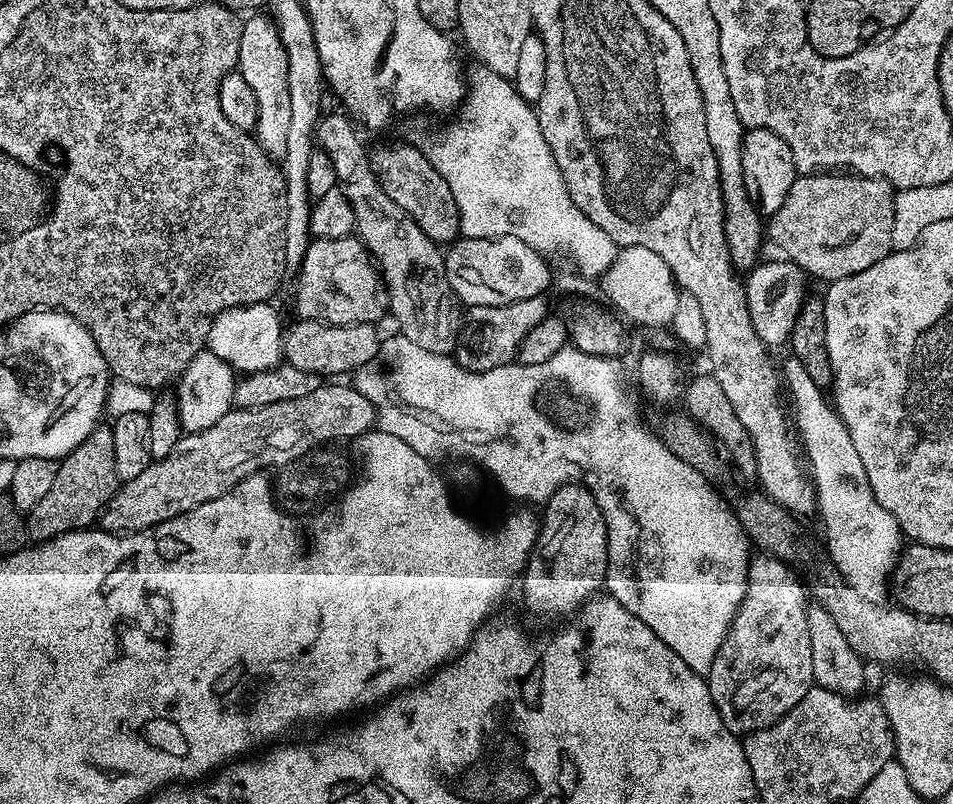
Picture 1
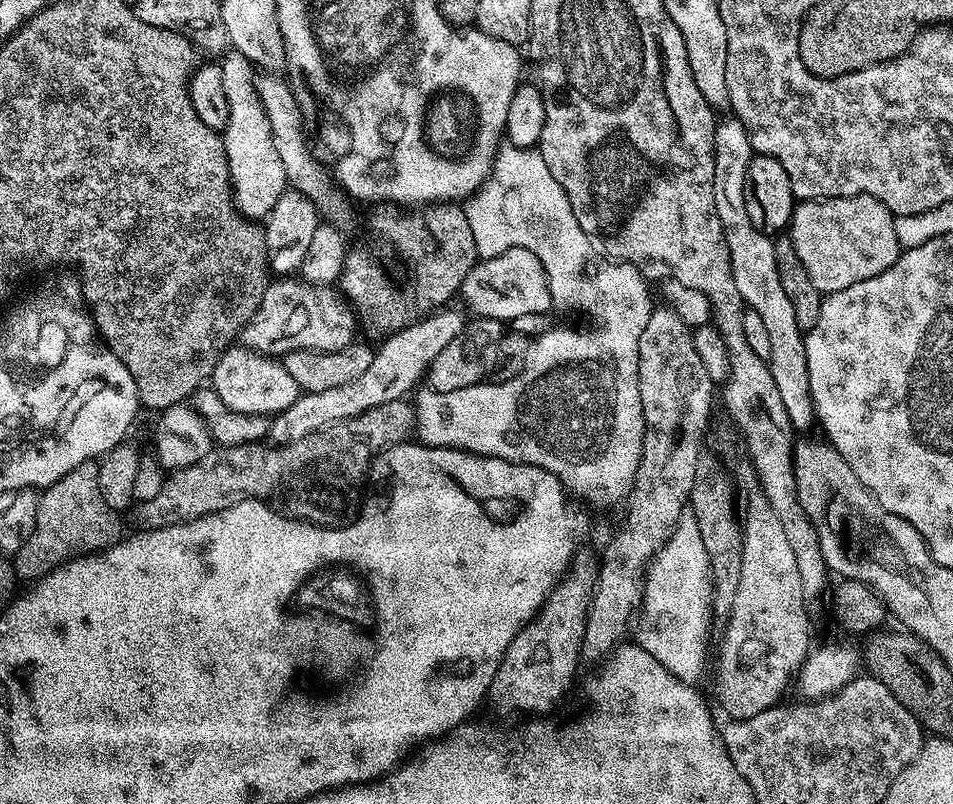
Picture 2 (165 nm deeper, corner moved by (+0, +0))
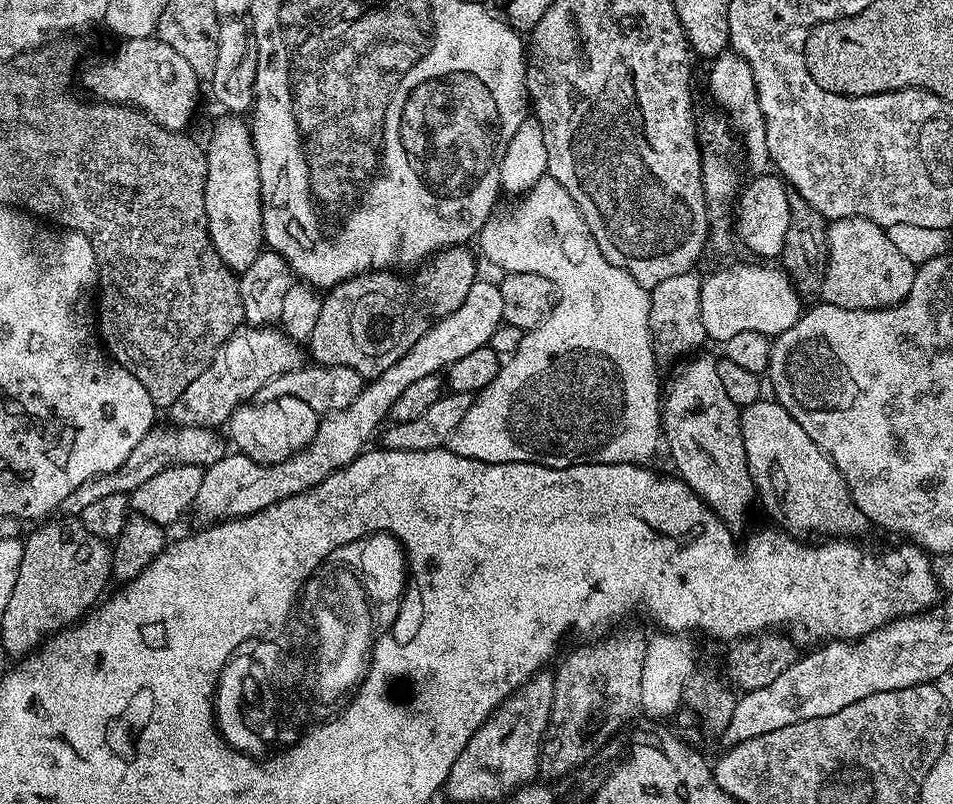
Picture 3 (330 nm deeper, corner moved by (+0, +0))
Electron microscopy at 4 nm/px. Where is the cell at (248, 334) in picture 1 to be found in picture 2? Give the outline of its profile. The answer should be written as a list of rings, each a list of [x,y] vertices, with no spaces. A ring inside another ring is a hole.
[[[229,346],[226,351],[221,352],[220,361],[216,363],[212,371],[210,387],[216,391],[218,398],[222,398],[222,402],[226,402],[230,411],[265,418],[277,416],[282,410],[294,406],[294,402],[302,395],[298,382],[294,382],[294,378],[290,378],[290,374],[284,369],[284,365],[279,359],[261,356],[243,346]]]

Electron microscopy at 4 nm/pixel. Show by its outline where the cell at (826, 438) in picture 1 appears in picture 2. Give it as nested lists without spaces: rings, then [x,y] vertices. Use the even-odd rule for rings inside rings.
[[[728,114],[728,117],[717,119],[716,129],[714,130],[714,206],[718,206],[718,218],[722,222],[722,230],[726,238],[726,246],[730,250],[730,266],[734,274],[734,283],[738,285],[738,294],[742,294],[745,305],[754,314],[758,314],[758,318],[762,318],[766,335],[770,337],[770,358],[768,359],[768,369],[770,374],[774,374],[774,383],[778,386],[778,394],[782,394],[782,406],[786,406],[786,414],[788,415],[788,423],[793,429],[808,428],[814,424],[814,413],[812,411],[812,399],[810,398],[810,382],[806,374],[806,350],[804,349],[805,333],[798,326],[798,318],[794,318],[794,305],[791,304],[789,296],[786,294],[785,288],[782,287],[782,278],[778,278],[778,262],[774,262],[774,240],[771,235],[762,230],[758,230],[758,226],[754,226],[754,222],[750,222],[750,213],[746,211],[746,178],[748,177],[748,167],[752,161],[754,153],[752,150],[752,143],[748,137],[746,126],[740,121],[735,114]]]

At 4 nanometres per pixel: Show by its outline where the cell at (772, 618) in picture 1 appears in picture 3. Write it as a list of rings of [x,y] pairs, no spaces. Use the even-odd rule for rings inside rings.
[[[704,354],[693,355],[672,385],[667,385],[662,400],[662,440],[668,443],[679,479],[689,484],[725,524],[737,526],[757,499],[742,442],[741,409],[730,402],[718,378],[716,360],[700,355]]]

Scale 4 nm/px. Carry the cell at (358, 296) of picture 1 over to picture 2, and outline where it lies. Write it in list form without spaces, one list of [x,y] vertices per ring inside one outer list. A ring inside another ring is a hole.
[[[300,278],[273,279],[254,318],[244,327],[243,347],[261,356],[283,358],[290,352],[337,352],[350,346],[358,336],[358,321],[343,299],[335,300],[328,292]]]

